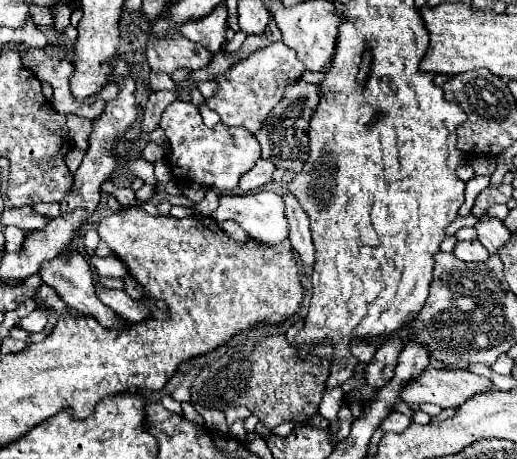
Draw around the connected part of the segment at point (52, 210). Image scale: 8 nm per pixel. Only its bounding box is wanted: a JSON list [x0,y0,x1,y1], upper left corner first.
[33,202,61,218]

